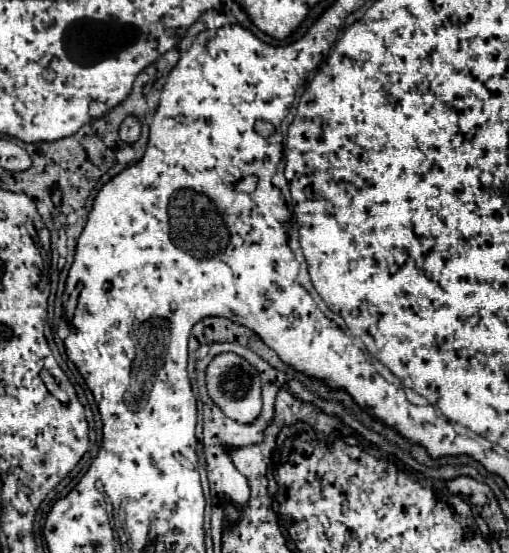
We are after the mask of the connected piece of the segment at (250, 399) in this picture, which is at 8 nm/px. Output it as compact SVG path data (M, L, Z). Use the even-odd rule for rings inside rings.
M219 353L207 367L207 391L209 397L221 407L221 411L239 421L251 423L261 413L261 379L259 373L235 353Z

